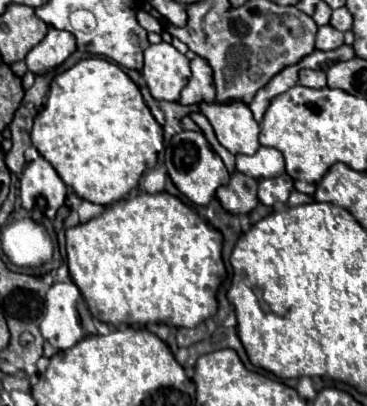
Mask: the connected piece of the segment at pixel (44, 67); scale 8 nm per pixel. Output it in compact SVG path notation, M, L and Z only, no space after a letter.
M50 27L48 35L26 55L28 71L34 75L46 75L62 65L70 53L76 51L76 39L68 31L58 31Z

